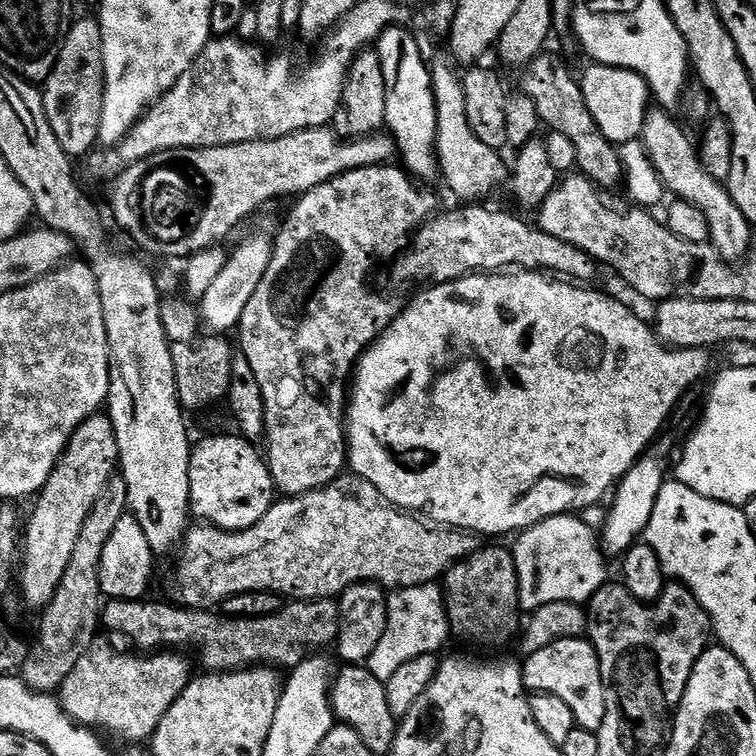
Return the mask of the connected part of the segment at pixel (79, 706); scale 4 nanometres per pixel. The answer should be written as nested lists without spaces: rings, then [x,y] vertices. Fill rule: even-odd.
[[[97,642],[93,644],[82,658],[78,658],[78,663],[74,665],[74,670],[70,670],[66,682],[58,689],[58,699],[64,712],[71,720],[86,728],[93,730],[105,728],[112,736],[117,736],[120,740],[128,740],[129,745],[136,746],[147,741],[156,733],[158,722],[170,710],[170,706],[182,694],[182,690],[190,679],[188,664],[183,660],[181,653],[176,650],[156,650],[151,654],[136,654],[131,656],[128,652],[115,652],[108,644]]]

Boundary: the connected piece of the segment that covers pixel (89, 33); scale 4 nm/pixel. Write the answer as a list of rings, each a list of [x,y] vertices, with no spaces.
[[[77,19],[64,37],[64,45],[58,54],[58,62],[50,78],[42,85],[44,109],[54,130],[54,138],[67,156],[87,157],[97,147],[102,122],[104,101],[104,63],[102,62],[102,30],[99,19]]]

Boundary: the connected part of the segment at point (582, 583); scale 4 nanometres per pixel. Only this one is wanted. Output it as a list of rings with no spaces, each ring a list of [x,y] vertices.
[[[577,515],[544,519],[525,529],[517,540],[512,553],[518,570],[521,611],[533,612],[550,602],[587,603],[609,581],[597,531]]]

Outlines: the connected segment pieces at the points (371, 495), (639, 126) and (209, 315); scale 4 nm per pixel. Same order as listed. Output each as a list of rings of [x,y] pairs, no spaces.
[[[341,474],[325,488],[301,496],[277,499],[257,524],[241,532],[223,532],[203,522],[195,526],[184,533],[184,553],[176,564],[176,592],[183,607],[201,610],[215,609],[232,595],[244,592],[272,592],[295,602],[336,598],[350,586],[369,582],[385,590],[422,586],[439,581],[449,568],[467,560],[478,548],[475,535],[433,526],[387,503],[374,485],[355,474]]]
[[[593,63],[592,68],[582,72],[580,89],[584,91],[586,106],[598,122],[598,130],[610,143],[621,146],[631,140],[640,140],[644,134],[644,123],[650,111],[650,89],[648,83],[636,72]]]
[[[252,236],[245,244],[231,249],[226,266],[206,290],[206,294],[199,297],[198,311],[203,327],[212,334],[228,334],[235,329],[242,318],[242,310],[246,310],[246,302],[254,298],[254,290],[258,290],[258,282],[262,282],[262,274],[266,274],[266,266],[270,266],[273,241],[264,236]]]

